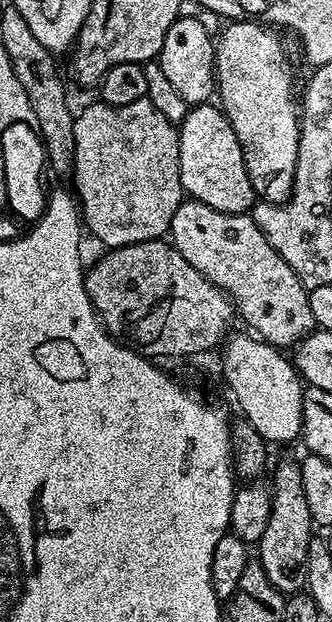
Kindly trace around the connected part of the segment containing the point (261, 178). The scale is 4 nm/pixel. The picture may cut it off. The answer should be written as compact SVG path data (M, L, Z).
M252 20L229 22L224 27L215 40L215 92L239 138L254 193L264 203L282 204L293 193L301 137L299 104L293 101L293 68L272 27Z

